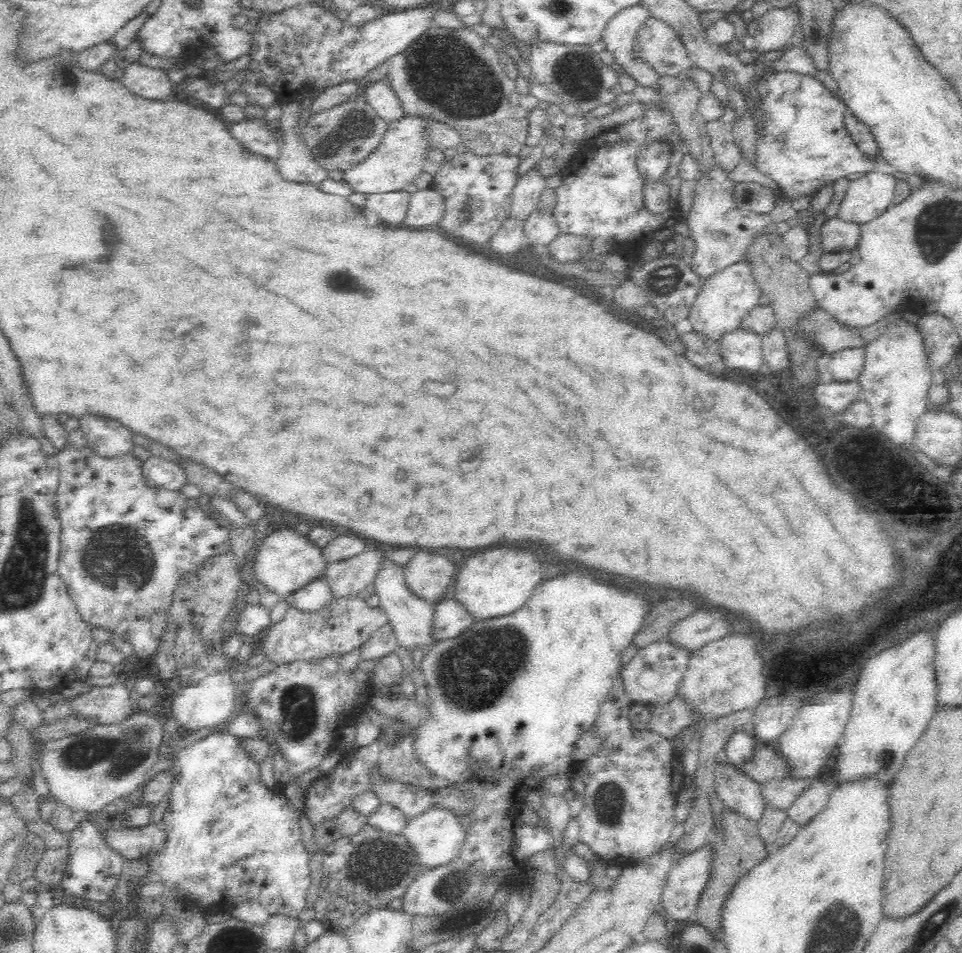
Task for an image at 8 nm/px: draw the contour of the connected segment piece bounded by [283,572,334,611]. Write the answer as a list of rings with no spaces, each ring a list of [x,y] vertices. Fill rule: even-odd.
[[[322,572],[319,576],[316,576],[316,578],[311,579],[305,586],[292,590],[290,594],[283,599],[289,606],[308,611],[318,610],[320,606],[324,606],[324,603],[333,597],[325,572]]]

